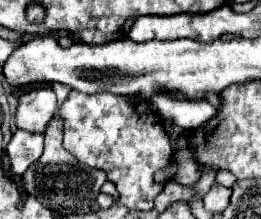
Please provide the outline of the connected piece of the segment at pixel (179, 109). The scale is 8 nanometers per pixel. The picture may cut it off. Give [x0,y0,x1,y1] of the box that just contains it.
[150,95,216,129]

